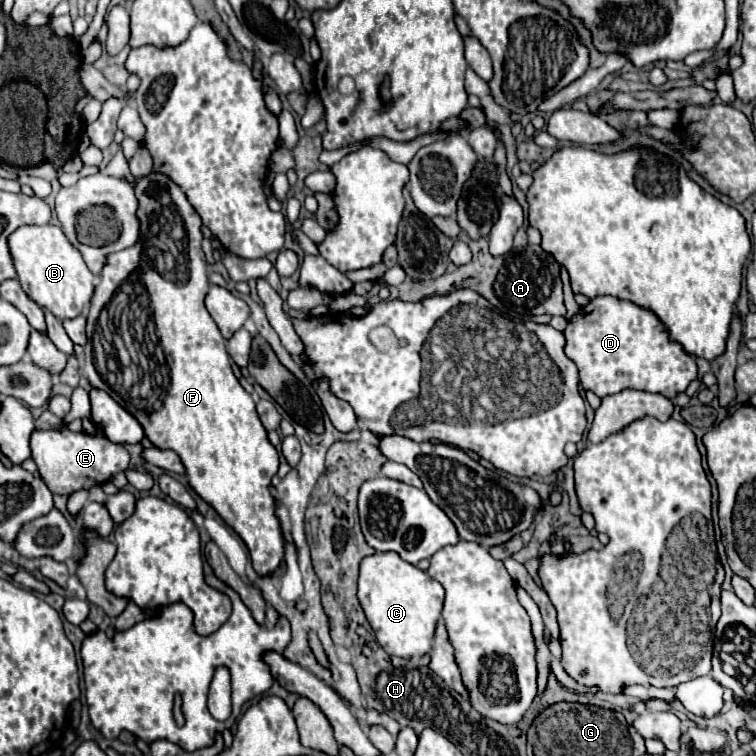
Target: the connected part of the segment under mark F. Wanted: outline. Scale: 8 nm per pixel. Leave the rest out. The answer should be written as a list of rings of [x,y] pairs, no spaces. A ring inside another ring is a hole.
[[[149,173],[145,179],[137,179],[135,195],[139,199],[141,239],[139,245],[111,253],[97,277],[93,305],[87,315],[87,357],[83,373],[93,387],[107,391],[141,423],[155,447],[171,449],[179,455],[193,491],[243,539],[257,575],[269,577],[283,565],[287,547],[275,497],[271,495],[271,479],[279,469],[279,453],[267,439],[253,397],[233,375],[225,339],[203,305],[209,281],[205,255],[201,251],[201,219],[185,193],[167,175]],[[155,255],[163,257],[163,267],[157,267]],[[177,271],[185,271],[185,283],[175,279]]]

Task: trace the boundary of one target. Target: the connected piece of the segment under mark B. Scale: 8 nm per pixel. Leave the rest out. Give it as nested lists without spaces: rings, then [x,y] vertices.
[[[23,225],[9,235],[7,243],[23,291],[39,307],[51,311],[59,319],[77,317],[93,295],[95,275],[85,265],[81,253],[67,241],[63,231],[55,225]]]

